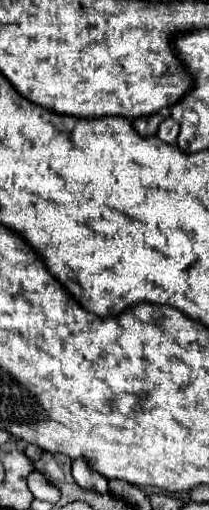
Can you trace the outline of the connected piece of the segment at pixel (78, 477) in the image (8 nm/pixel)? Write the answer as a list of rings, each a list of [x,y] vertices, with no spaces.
[[[75,459],[71,473],[73,473],[73,479],[77,481],[77,485],[81,485],[83,489],[95,489],[95,491],[99,491],[99,493],[107,493],[107,491],[109,491],[109,487],[107,487],[109,479],[103,477],[103,475],[99,475],[99,473],[87,463],[87,459]]]

